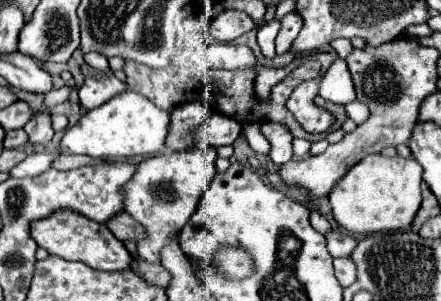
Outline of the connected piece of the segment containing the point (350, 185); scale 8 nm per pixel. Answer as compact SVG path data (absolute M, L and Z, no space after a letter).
M373 153L361 159L357 165L341 177L331 193L329 201L333 207L335 221L349 233L377 233L377 231L397 231L411 229L411 221L421 205L421 165L413 157L385 157Z

